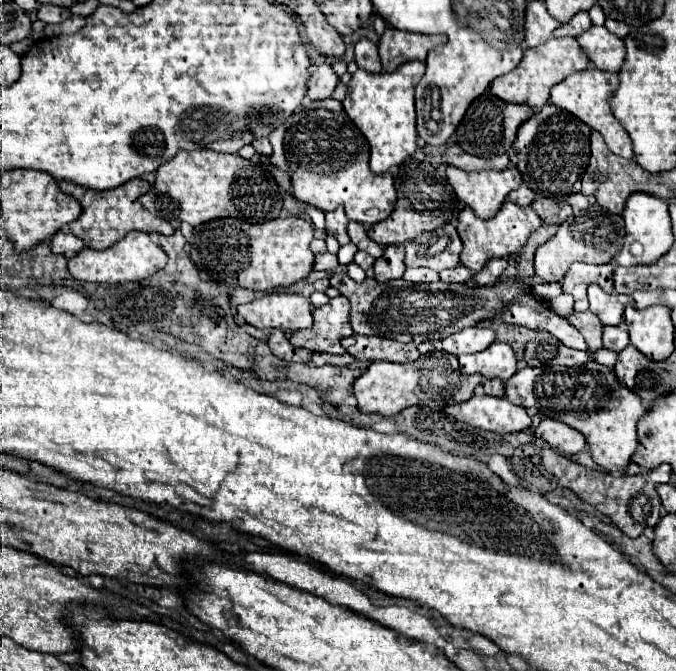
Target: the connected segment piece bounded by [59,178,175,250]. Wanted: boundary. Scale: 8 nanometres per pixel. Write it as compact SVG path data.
M135 178L135 180L129 180L127 184L123 186L117 186L117 188L111 188L111 190L91 190L91 188L83 188L79 184L73 184L69 180L61 180L59 182L61 190L65 194L71 194L75 200L81 202L83 206L83 212L81 216L69 224L71 232L81 238L85 242L85 246L89 248L109 248L113 246L115 242L119 242L127 232L131 230L141 230L141 232L159 232L159 234L173 234L173 226L167 224L163 218L159 216L153 216L151 212L147 212L141 204L139 204L139 196L149 192L149 184L141 178Z

